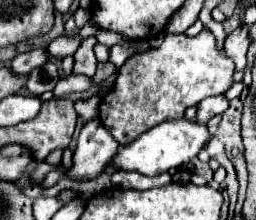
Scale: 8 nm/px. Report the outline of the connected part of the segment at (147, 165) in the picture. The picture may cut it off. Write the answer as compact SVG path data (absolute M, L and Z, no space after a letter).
M181 118L181 120L161 122L159 126L141 134L137 140L121 146L117 150L117 154L111 158L109 166L115 170L127 170L127 172L139 172L145 176L157 176L157 174L163 174L171 168L179 168L183 164L189 164L199 154L199 150L205 146L205 142L209 138L211 136L209 136L207 126L199 126L191 120Z

